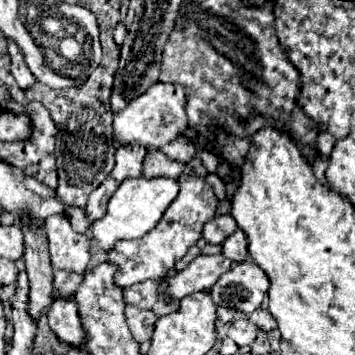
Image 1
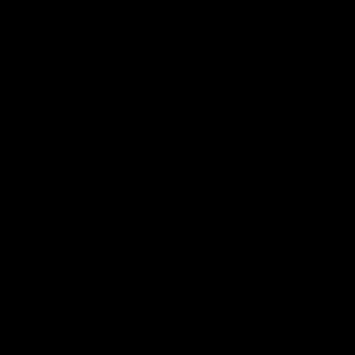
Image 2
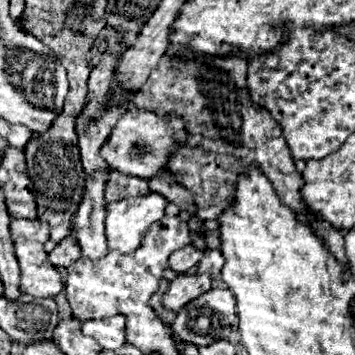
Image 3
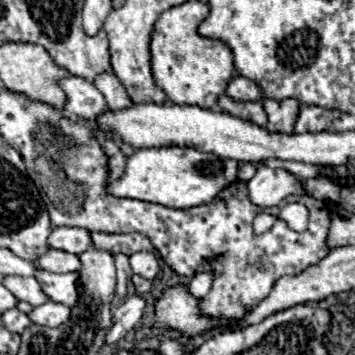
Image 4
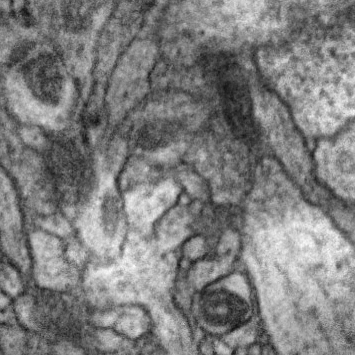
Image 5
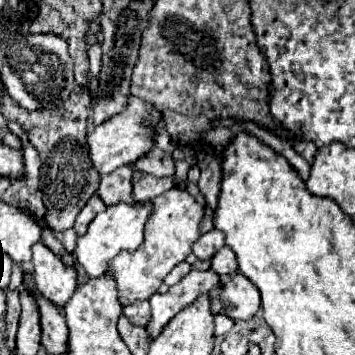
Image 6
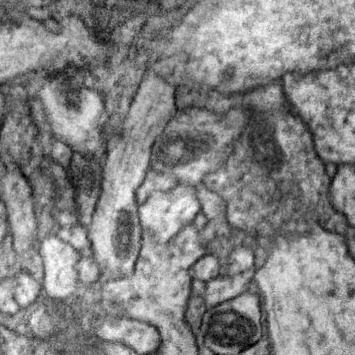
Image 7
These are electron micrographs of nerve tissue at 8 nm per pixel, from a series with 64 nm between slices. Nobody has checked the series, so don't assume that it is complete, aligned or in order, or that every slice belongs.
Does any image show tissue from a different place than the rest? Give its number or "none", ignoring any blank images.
4

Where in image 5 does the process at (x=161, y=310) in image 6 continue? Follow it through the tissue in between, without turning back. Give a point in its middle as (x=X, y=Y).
(x=204, y=272)

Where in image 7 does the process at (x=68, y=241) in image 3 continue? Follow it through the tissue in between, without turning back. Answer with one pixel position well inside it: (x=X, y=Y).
(x=87, y=270)

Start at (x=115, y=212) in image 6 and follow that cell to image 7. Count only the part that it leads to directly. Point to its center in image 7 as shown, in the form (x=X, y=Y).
(x=166, y=213)

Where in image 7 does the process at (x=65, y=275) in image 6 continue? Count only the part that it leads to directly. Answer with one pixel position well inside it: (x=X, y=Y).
(x=59, y=259)

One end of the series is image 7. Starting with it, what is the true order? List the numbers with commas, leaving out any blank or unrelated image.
7, 5, 3, 1, 6

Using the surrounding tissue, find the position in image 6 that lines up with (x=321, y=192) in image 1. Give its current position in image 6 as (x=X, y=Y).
(x=306, y=199)

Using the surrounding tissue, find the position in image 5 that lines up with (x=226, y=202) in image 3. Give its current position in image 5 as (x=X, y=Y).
(x=239, y=187)

